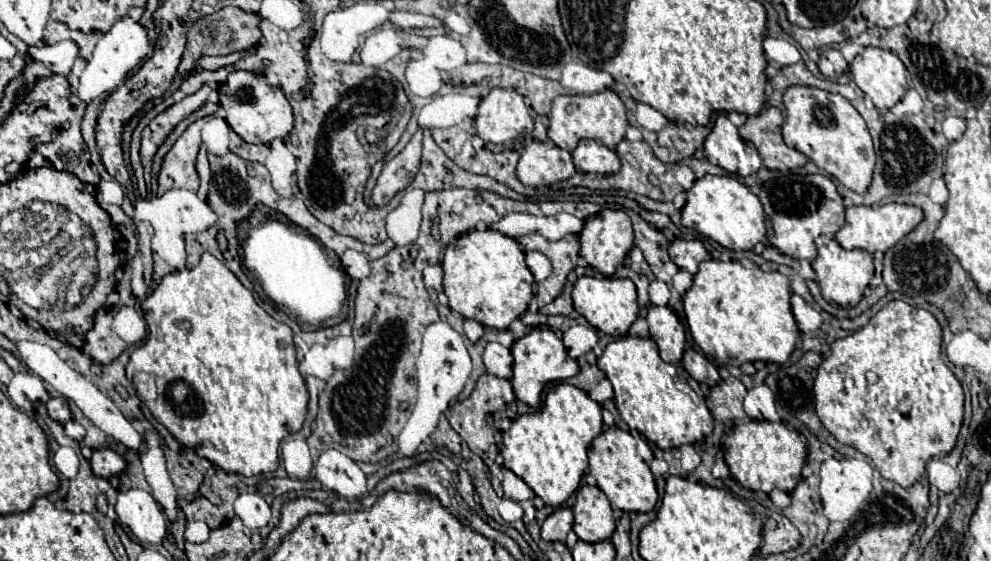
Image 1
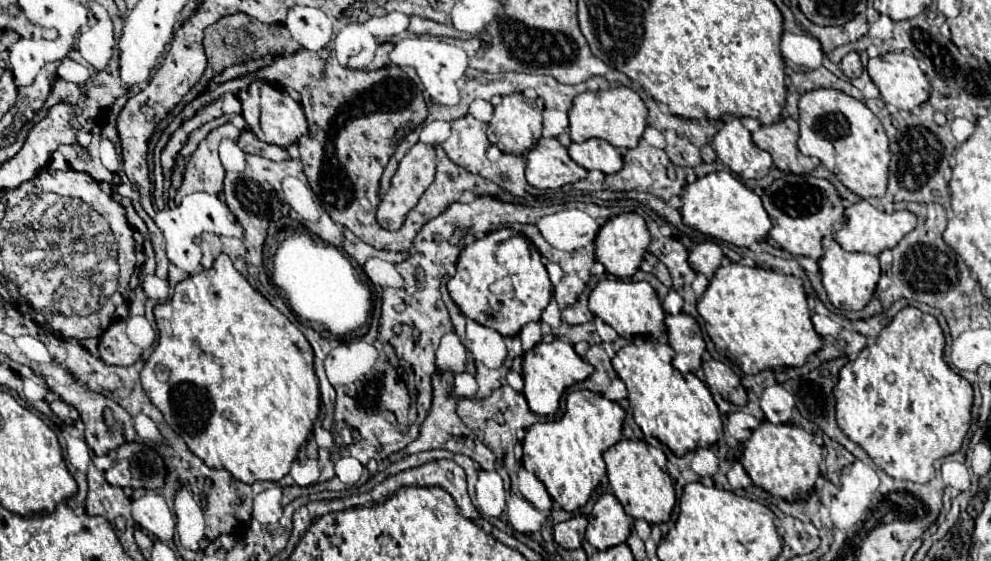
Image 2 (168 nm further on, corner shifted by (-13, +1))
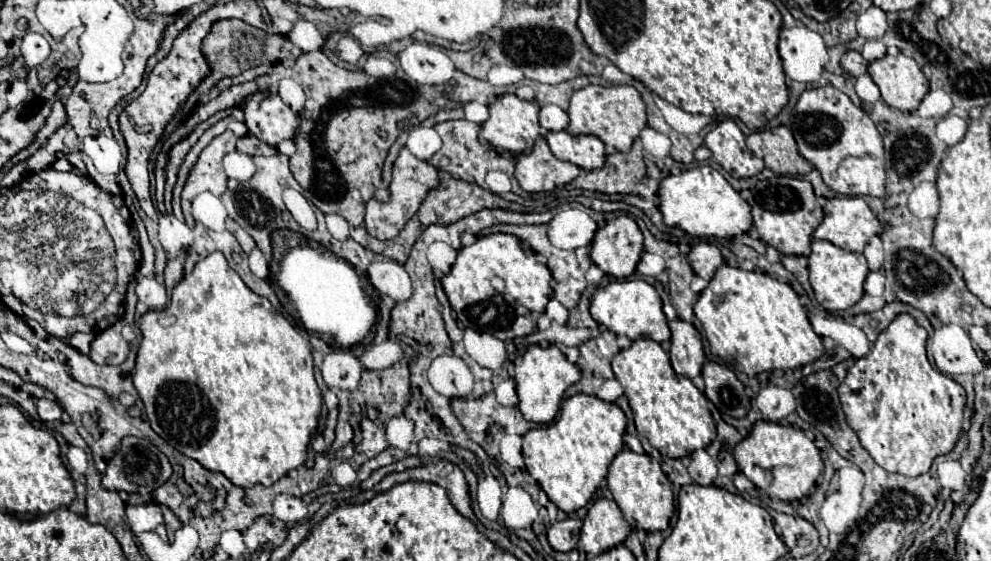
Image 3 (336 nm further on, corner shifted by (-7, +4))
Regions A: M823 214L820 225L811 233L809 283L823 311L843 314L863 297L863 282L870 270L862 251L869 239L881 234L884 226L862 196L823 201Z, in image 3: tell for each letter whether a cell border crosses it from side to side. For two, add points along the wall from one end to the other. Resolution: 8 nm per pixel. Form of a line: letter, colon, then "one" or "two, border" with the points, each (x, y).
A: two, border (812, 240), (814, 238), (828, 240), (845, 250), (861, 253)

